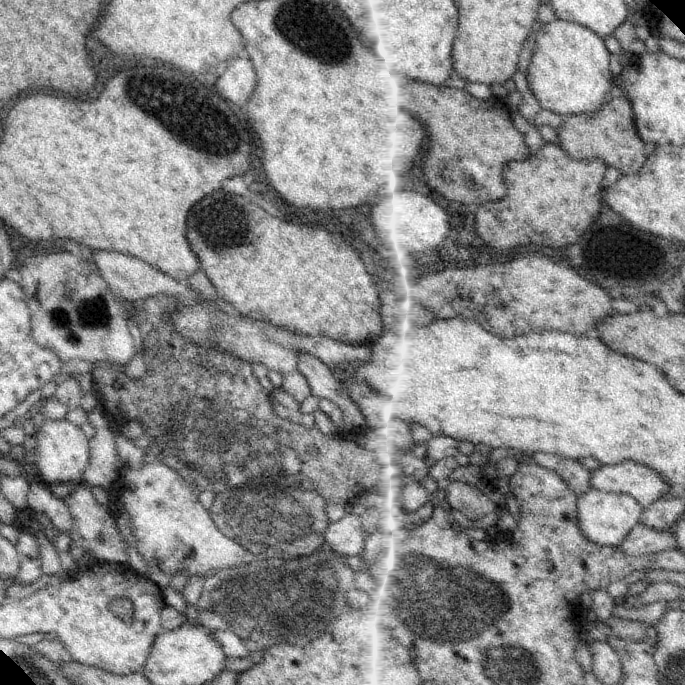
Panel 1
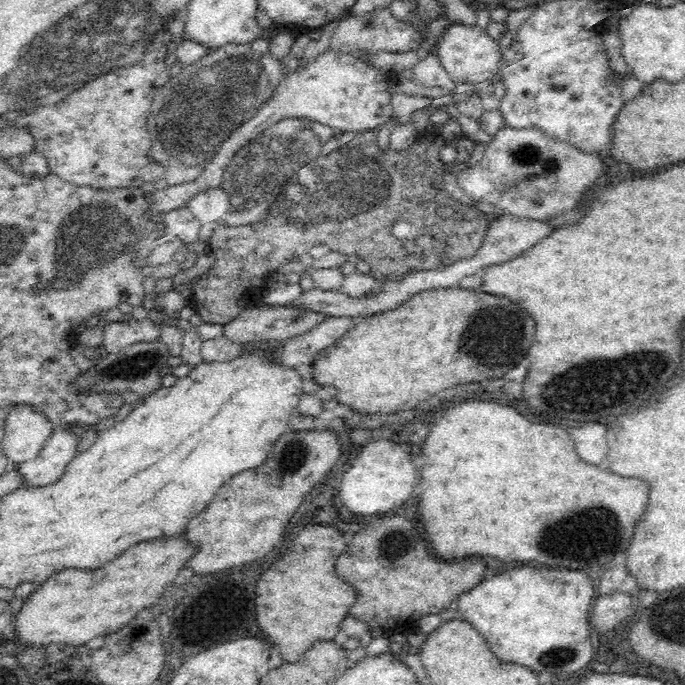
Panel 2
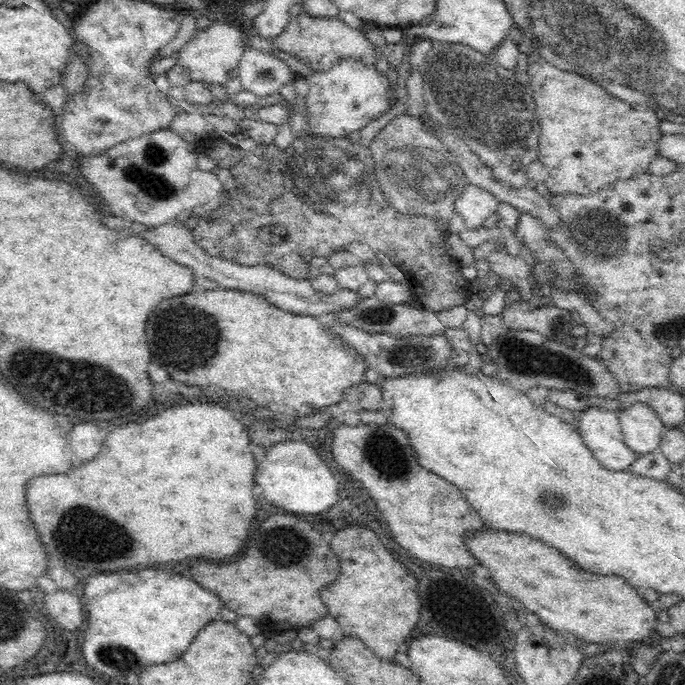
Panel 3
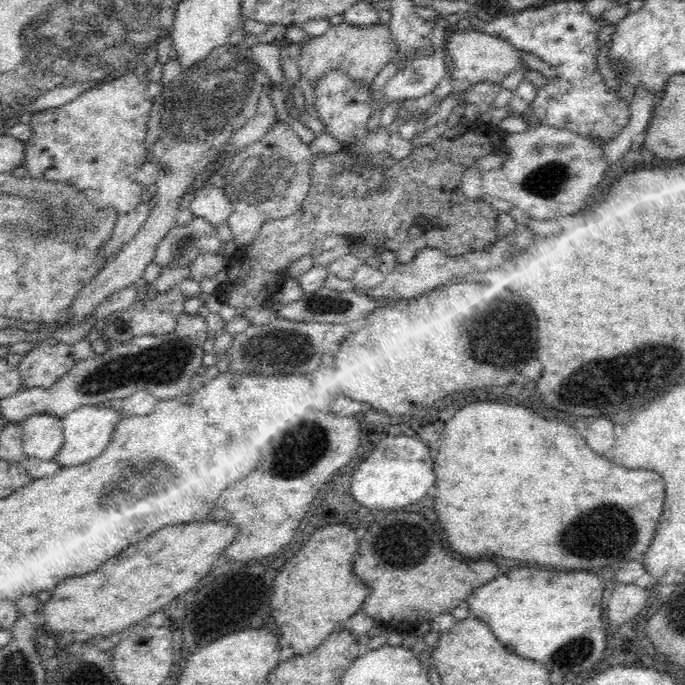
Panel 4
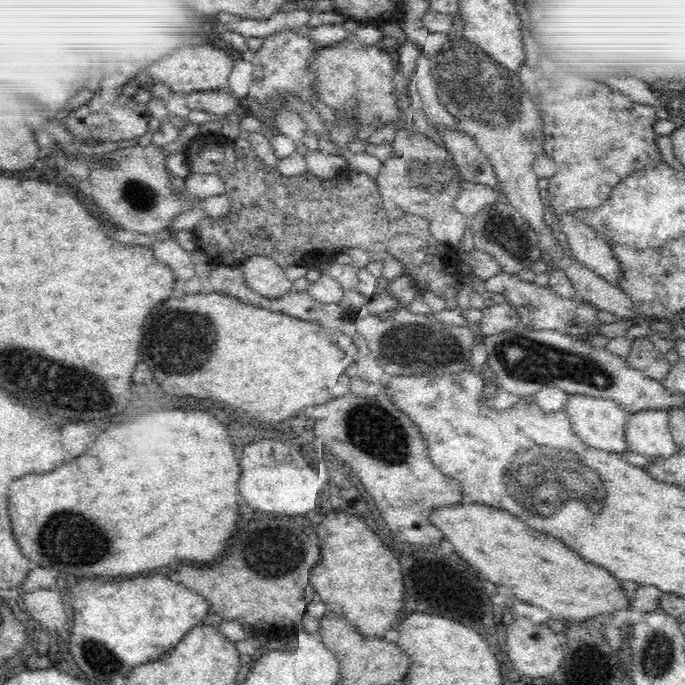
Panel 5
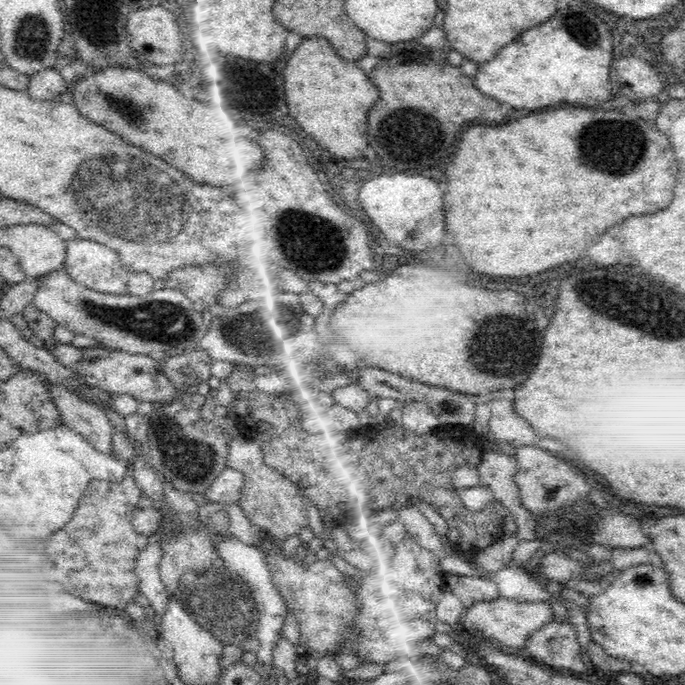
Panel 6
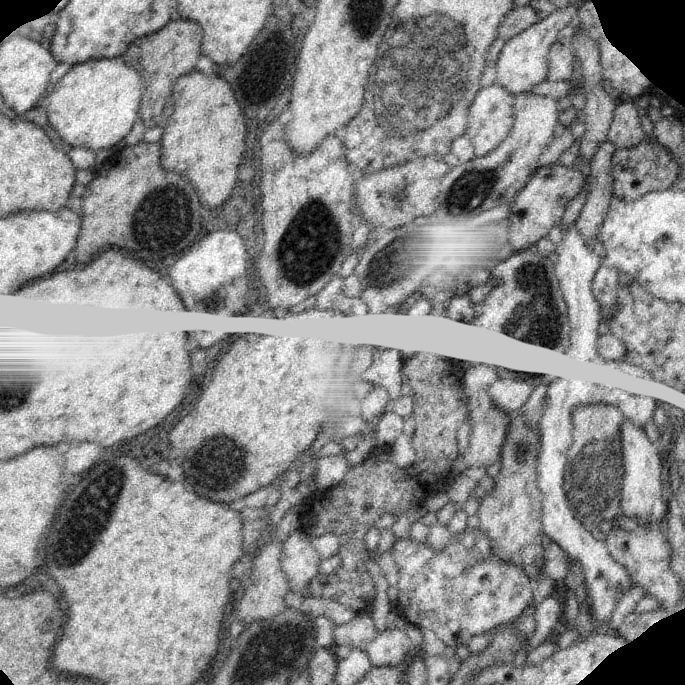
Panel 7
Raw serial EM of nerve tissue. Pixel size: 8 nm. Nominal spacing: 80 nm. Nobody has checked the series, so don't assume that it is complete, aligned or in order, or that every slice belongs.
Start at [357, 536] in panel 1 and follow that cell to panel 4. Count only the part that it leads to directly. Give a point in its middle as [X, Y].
[210, 203]

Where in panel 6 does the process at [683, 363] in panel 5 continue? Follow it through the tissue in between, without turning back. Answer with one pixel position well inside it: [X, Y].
[14, 298]

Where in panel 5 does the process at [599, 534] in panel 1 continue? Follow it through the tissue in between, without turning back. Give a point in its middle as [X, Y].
[648, 434]

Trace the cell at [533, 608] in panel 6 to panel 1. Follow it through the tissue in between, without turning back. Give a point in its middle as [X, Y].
[63, 455]

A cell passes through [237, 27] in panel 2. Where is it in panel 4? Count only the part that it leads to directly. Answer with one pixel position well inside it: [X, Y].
[210, 18]

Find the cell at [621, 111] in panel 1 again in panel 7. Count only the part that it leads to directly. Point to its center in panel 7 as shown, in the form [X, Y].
[165, 56]

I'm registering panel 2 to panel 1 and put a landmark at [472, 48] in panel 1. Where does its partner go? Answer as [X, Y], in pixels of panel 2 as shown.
[461, 646]

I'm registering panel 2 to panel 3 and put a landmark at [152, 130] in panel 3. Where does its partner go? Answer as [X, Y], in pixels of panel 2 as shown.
[527, 129]

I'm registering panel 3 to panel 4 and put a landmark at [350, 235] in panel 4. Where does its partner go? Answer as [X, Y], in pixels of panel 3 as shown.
[347, 244]

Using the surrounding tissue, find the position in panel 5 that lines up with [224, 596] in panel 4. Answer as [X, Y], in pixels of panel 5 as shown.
[455, 584]

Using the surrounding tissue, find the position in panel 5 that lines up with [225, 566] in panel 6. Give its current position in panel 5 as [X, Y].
[465, 117]

